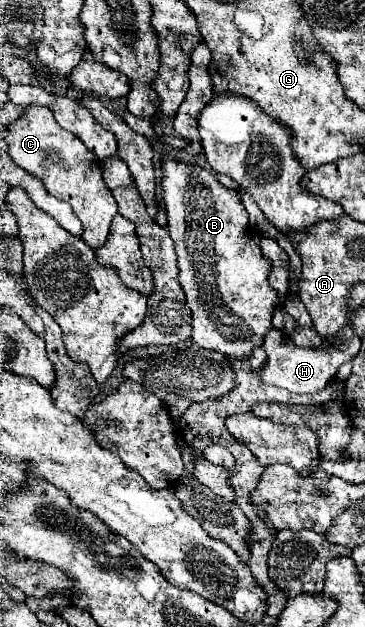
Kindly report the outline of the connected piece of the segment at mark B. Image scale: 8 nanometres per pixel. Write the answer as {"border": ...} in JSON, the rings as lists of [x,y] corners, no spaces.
{"border":[[[170,156],[164,158],[162,170],[168,232],[174,240],[178,256],[178,282],[186,294],[188,308],[192,310],[192,340],[200,348],[208,348],[224,356],[246,358],[254,350],[252,346],[262,346],[266,332],[272,328],[272,312],[282,304],[276,290],[268,284],[270,262],[260,254],[260,238],[254,238],[248,224],[248,212],[236,190],[222,186],[216,172],[196,164],[180,164]]]}

